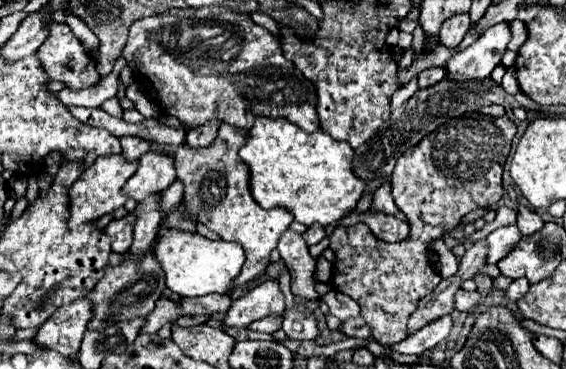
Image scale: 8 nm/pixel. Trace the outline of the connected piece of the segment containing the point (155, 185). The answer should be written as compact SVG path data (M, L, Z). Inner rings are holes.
M152 150L140 156L140 166L136 174L126 182L124 194L142 202L142 198L166 190L174 182L174 162L164 154L154 154Z

